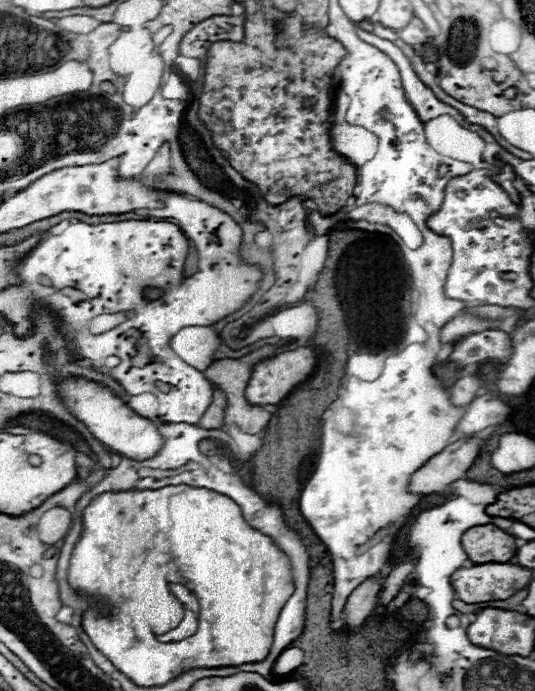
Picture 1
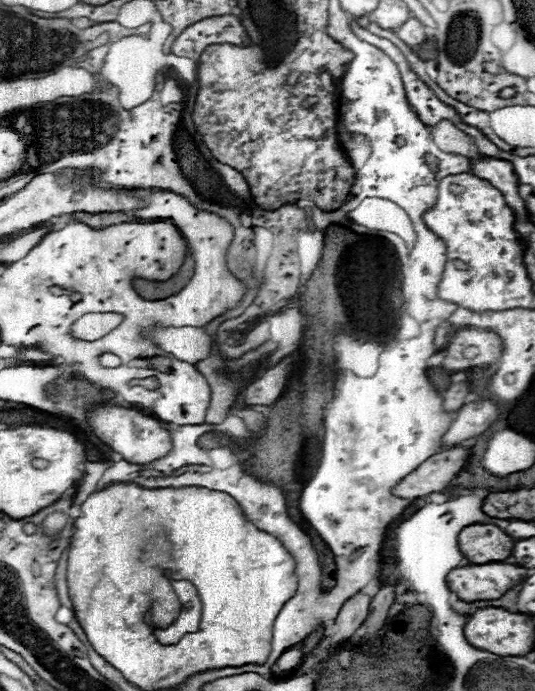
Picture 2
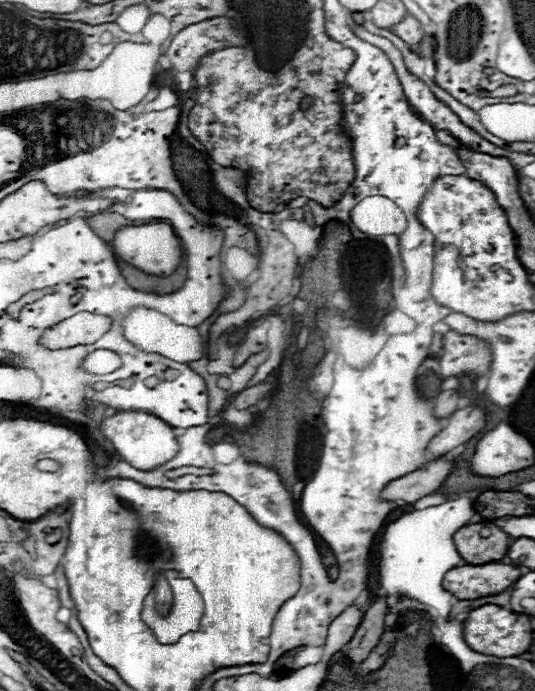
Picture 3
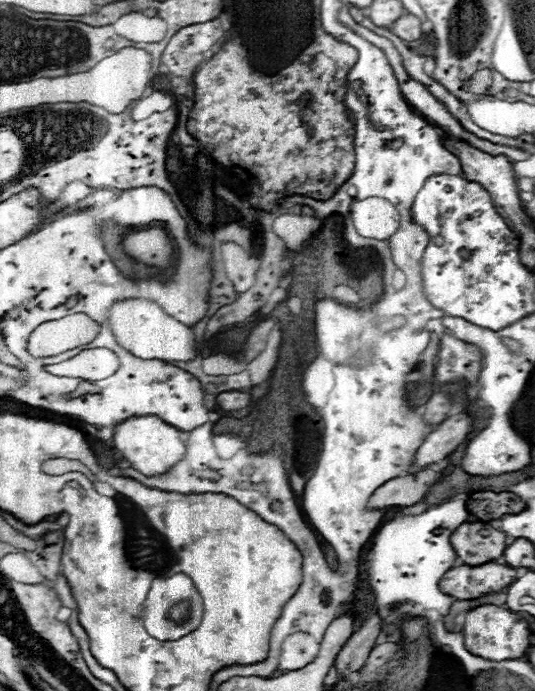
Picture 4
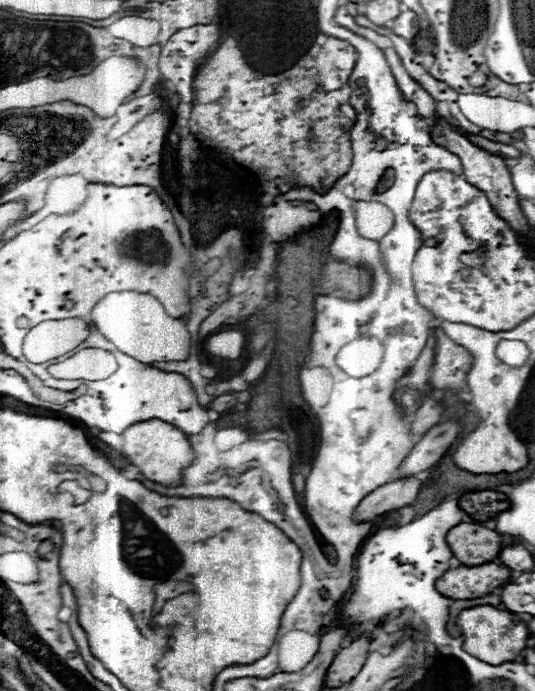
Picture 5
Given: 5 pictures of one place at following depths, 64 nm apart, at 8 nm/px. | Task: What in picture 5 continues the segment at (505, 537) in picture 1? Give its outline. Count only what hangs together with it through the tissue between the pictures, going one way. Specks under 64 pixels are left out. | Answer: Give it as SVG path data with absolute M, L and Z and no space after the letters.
M462 522L448 532L446 540L454 558L458 558L464 566L490 562L498 556L502 548L502 534L480 524Z

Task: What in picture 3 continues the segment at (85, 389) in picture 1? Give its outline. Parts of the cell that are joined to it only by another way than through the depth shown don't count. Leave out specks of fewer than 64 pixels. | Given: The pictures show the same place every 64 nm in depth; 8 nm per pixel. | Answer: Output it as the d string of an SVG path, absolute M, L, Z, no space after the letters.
M124 412L124 414L108 416L102 420L100 430L106 436L106 440L110 440L114 444L118 454L128 464L132 464L134 468L140 468L140 470L160 468L168 460L172 460L180 450L174 428L170 424L164 424L164 420L160 420L156 416L148 416L146 412Z

